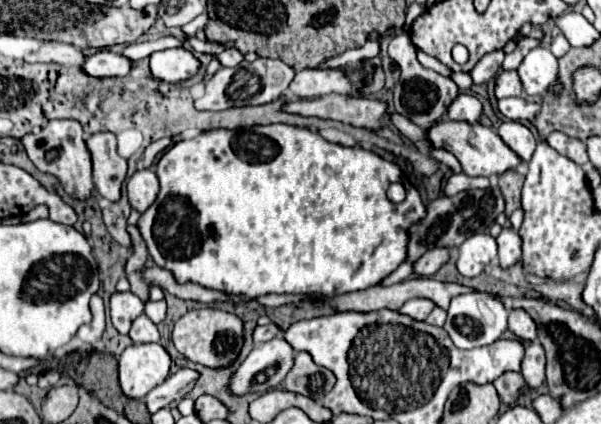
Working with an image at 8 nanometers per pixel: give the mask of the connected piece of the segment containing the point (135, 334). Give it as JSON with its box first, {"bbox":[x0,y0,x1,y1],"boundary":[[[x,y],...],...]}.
{"bbox":[129,314,159,344],"boundary":[[[141,314],[139,318],[133,320],[129,338],[137,344],[139,342],[159,342],[159,332],[157,332],[157,326],[145,314]]]}

